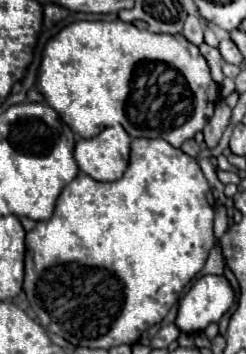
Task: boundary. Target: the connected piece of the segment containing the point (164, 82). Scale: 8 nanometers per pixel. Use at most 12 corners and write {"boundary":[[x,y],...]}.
{"boundary":[[76,21],[38,87],[82,139],[176,149],[220,101],[182,33]]}

